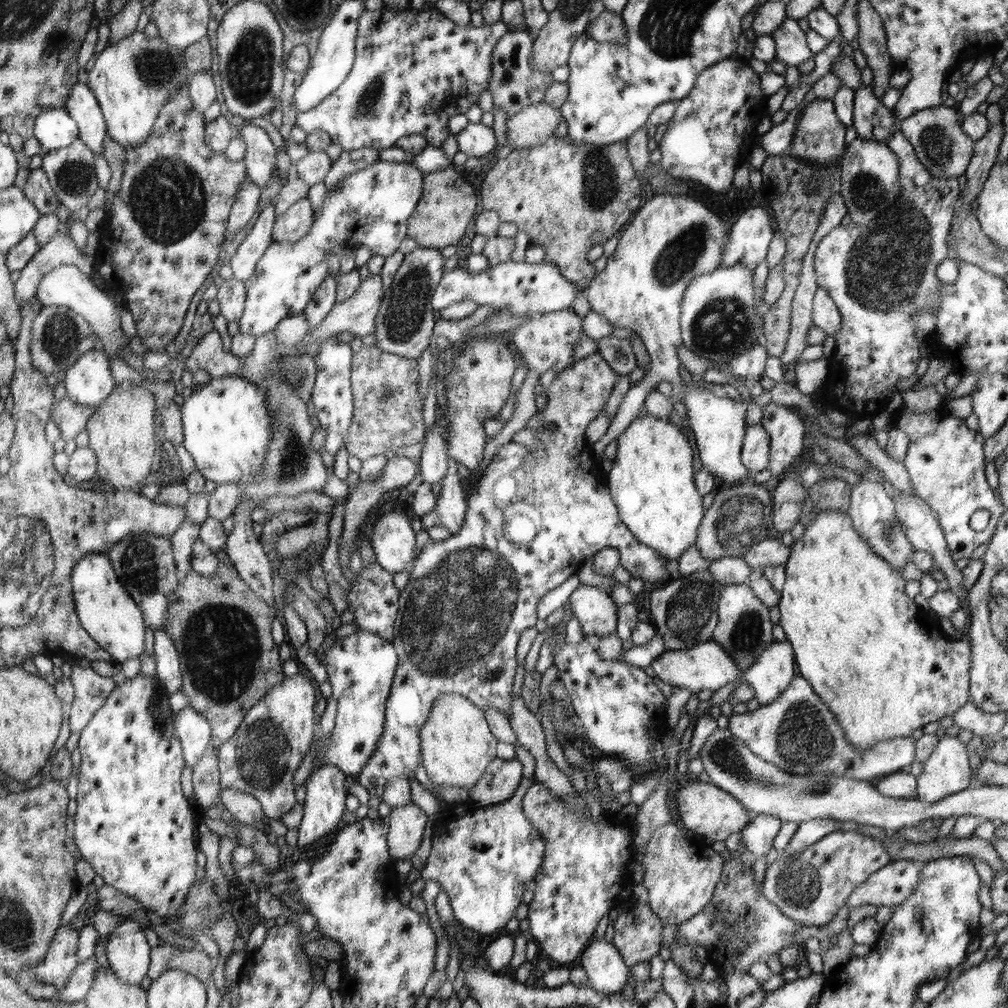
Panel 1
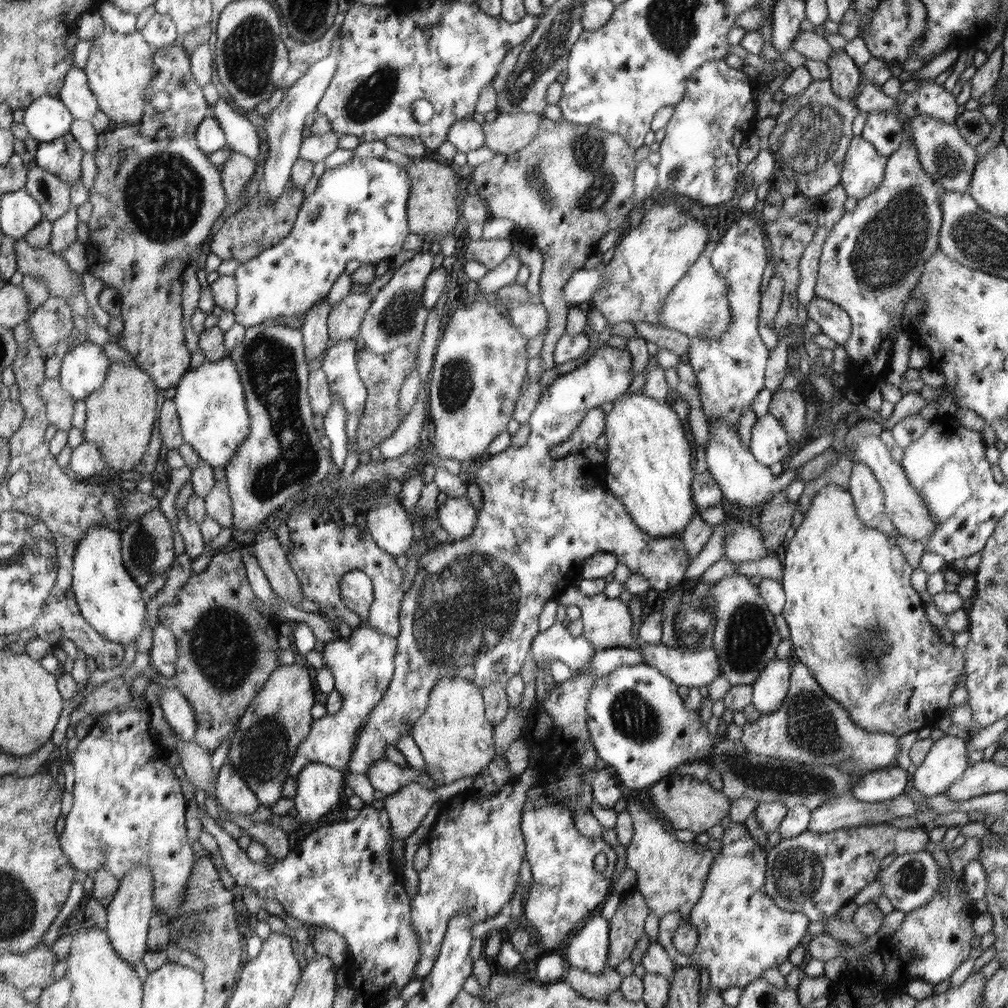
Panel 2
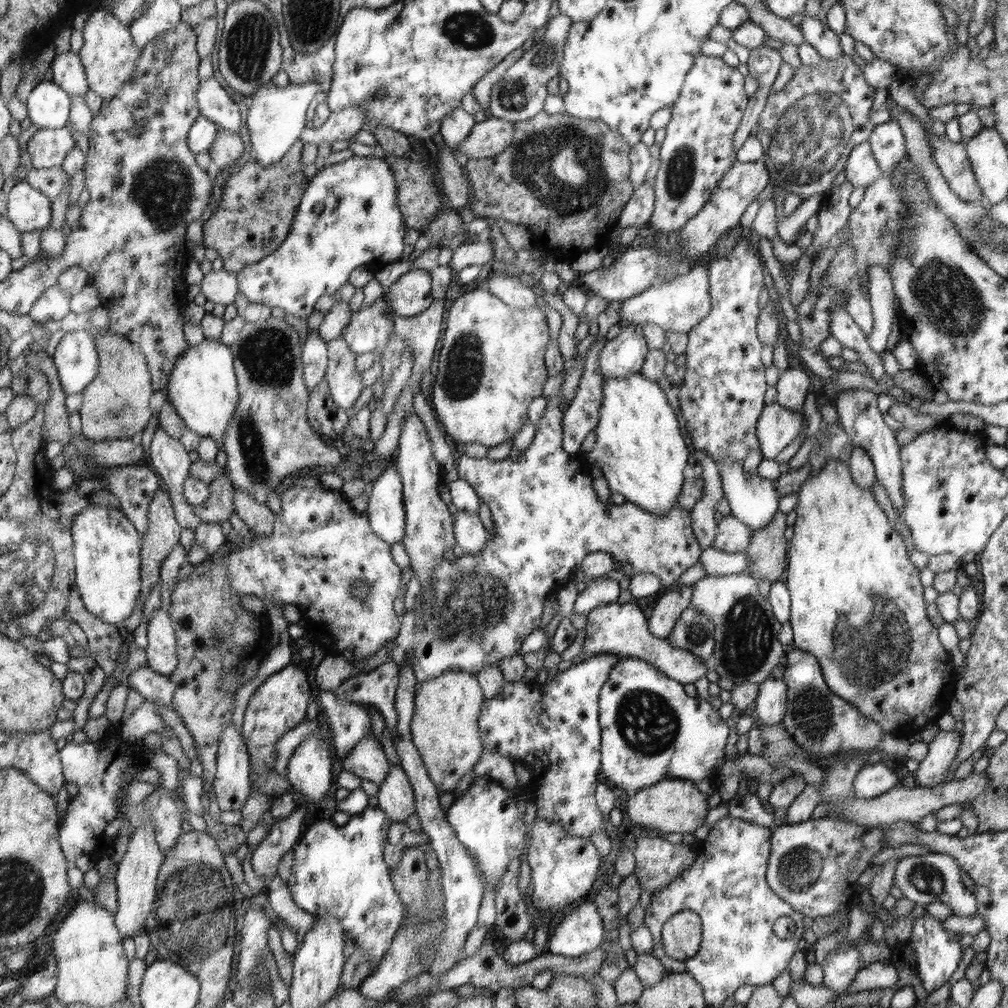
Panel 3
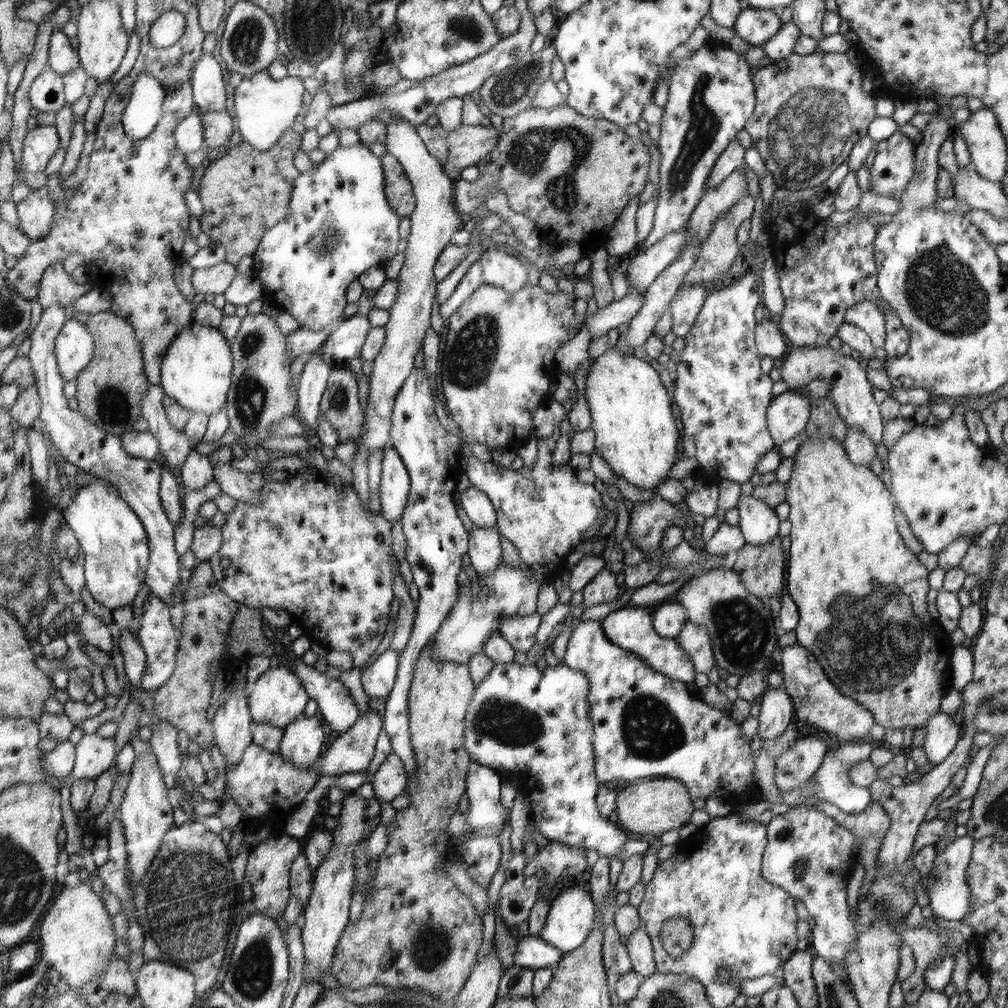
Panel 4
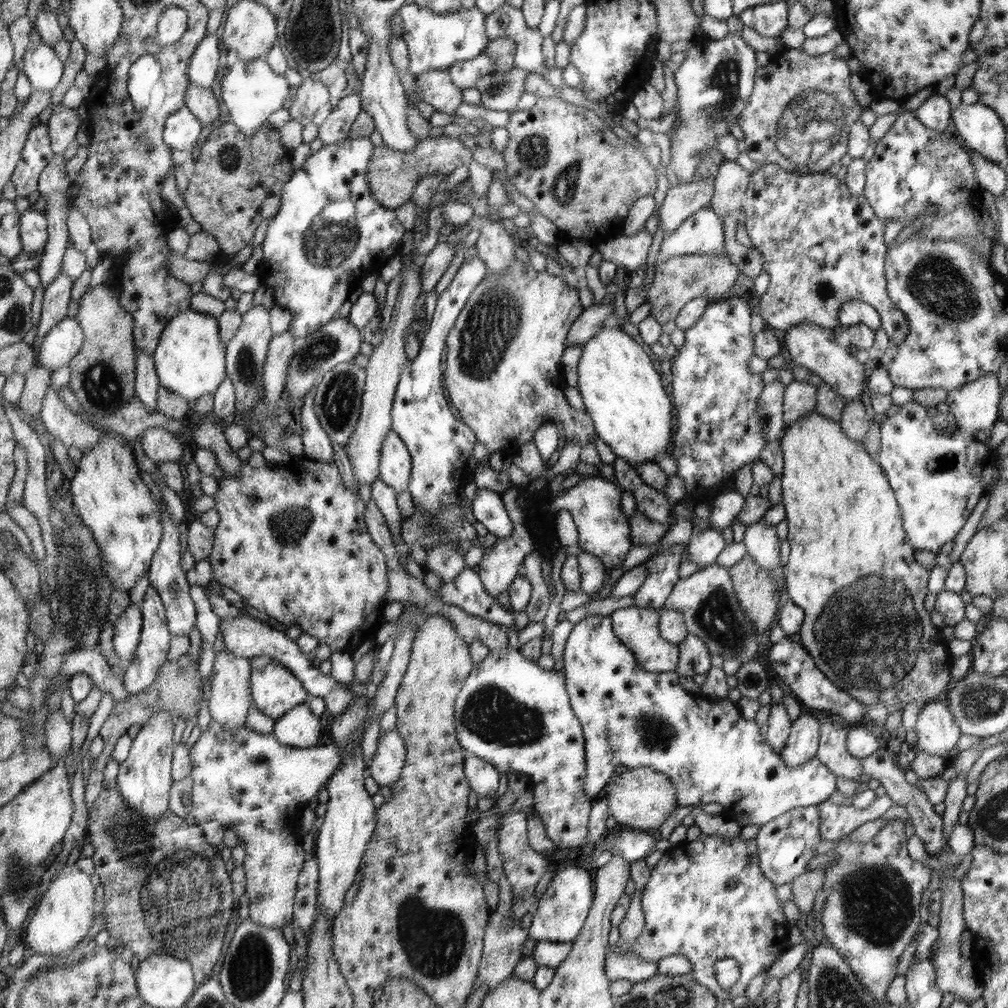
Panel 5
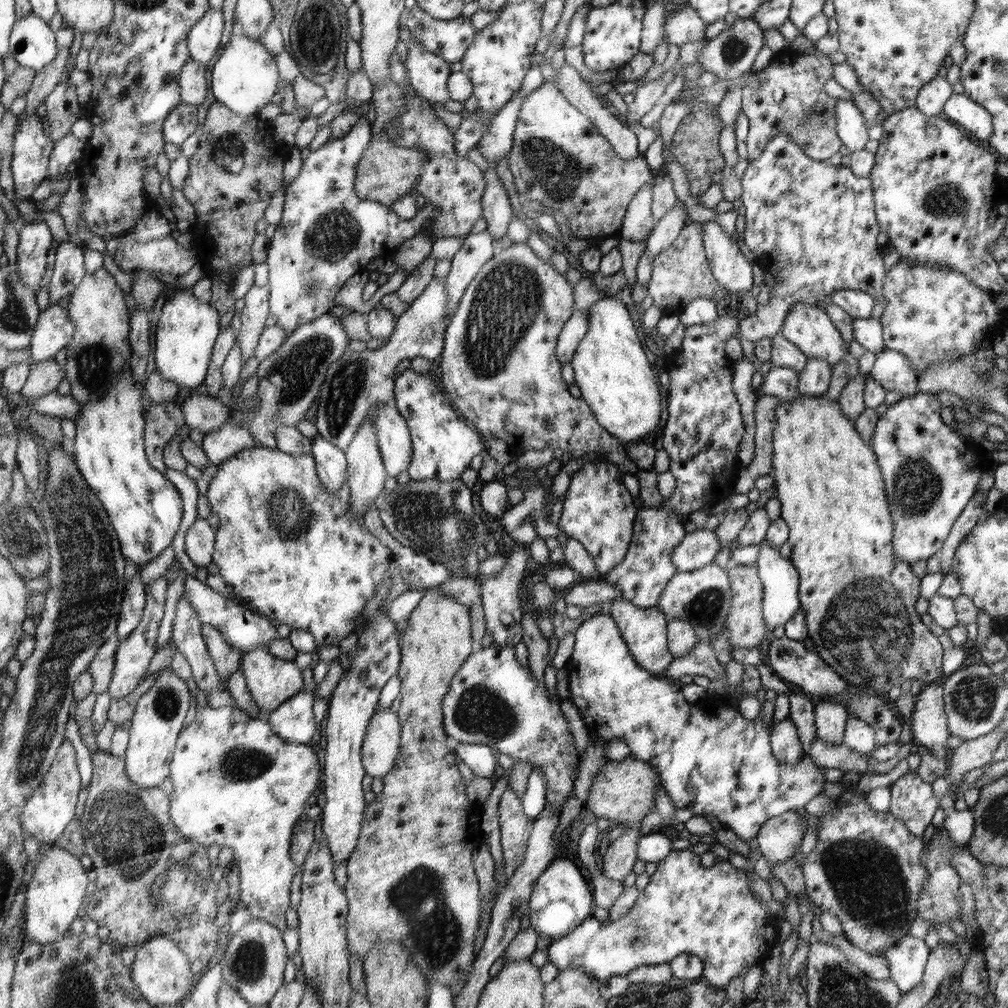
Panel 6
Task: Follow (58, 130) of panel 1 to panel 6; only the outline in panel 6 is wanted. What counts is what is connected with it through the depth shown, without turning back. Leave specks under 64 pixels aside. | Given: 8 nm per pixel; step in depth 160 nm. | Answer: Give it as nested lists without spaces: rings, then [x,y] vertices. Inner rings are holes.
[[[33,12],[17,18],[9,45],[14,60],[36,73],[47,68],[59,56],[55,32]]]

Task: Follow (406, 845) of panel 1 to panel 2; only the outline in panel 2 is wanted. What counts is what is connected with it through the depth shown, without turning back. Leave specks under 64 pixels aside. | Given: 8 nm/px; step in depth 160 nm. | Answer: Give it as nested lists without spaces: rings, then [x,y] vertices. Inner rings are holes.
[[[462,778],[454,783],[442,786],[439,791],[429,791],[422,785],[412,782],[400,791],[384,799],[384,810],[390,815],[393,823],[393,837],[406,840],[412,836],[430,808],[438,802],[443,803],[472,788],[474,778]]]

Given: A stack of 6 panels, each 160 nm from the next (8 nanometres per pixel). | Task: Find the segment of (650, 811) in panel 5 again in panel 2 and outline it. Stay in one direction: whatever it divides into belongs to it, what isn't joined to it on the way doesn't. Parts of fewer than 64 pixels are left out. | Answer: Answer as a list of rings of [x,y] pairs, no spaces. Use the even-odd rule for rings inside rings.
[[[676,773],[655,783],[650,788],[650,799],[676,830],[691,830],[696,835],[720,824],[722,818],[729,815],[731,805],[731,800],[722,792],[714,790],[708,781],[700,782],[692,776]]]

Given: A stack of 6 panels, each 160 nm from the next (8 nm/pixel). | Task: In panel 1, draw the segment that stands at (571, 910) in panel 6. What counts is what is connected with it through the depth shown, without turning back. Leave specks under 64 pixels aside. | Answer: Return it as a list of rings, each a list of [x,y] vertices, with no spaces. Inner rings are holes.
[[[593,937],[576,962],[584,967],[589,985],[598,993],[622,993],[628,985],[631,966],[624,962],[620,951],[604,938]]]

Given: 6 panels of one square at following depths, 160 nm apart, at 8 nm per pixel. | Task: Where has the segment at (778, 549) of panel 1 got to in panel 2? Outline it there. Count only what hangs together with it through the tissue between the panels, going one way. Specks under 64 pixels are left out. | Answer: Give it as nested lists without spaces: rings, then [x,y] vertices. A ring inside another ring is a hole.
[[[728,519],[725,536],[725,558],[735,563],[754,562],[769,555],[762,531],[750,522]]]

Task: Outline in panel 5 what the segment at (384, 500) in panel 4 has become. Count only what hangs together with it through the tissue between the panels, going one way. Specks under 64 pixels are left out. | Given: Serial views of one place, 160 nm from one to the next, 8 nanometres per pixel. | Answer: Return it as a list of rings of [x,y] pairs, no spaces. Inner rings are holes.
[[[393,430],[385,436],[379,462],[379,478],[398,494],[409,488],[412,480],[412,455]]]

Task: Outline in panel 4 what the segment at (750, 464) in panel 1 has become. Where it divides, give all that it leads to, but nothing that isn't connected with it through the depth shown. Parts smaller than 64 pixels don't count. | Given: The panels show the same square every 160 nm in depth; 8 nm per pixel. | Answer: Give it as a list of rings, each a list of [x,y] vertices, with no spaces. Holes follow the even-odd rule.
[[[786,391],[770,401],[766,422],[776,446],[792,438],[803,436],[811,409],[812,399],[798,391]]]

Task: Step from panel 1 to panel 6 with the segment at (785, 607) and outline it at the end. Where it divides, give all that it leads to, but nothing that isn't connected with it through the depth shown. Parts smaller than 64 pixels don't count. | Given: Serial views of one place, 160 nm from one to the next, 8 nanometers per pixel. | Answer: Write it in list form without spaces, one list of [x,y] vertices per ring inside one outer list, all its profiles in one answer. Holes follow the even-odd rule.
[[[796,395],[790,400],[781,398],[776,407],[776,428],[773,432],[773,461],[770,475],[775,482],[775,497],[781,502],[781,519],[789,526],[788,546],[791,548],[790,562],[799,574],[798,598],[802,611],[805,613],[805,623],[808,636],[814,644],[818,656],[826,662],[834,672],[837,672],[847,684],[852,684],[859,689],[867,689],[882,695],[894,686],[901,686],[906,680],[920,680],[925,685],[943,681],[942,659],[945,648],[939,638],[930,630],[929,626],[922,623],[921,615],[916,611],[915,604],[920,594],[920,583],[916,573],[912,571],[912,564],[904,562],[895,553],[893,547],[894,523],[890,516],[890,505],[886,496],[885,484],[877,458],[870,443],[861,437],[854,421],[846,418],[841,411],[837,400],[830,400],[825,395],[802,396]]]

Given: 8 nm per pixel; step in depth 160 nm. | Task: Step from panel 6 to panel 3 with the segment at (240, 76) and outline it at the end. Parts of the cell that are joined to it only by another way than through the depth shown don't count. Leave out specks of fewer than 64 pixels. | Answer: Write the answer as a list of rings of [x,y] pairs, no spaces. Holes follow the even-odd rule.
[[[273,81],[261,84],[249,99],[248,119],[252,154],[262,166],[272,166],[280,162],[287,152],[300,139],[300,134],[306,128],[306,112],[312,98],[321,94],[320,83],[310,81],[302,84],[290,83],[284,88],[278,88]]]

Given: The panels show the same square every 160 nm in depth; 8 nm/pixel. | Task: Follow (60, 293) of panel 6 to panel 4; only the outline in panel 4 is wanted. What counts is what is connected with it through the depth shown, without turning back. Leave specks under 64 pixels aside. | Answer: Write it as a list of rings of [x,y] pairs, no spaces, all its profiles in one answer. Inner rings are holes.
[[[50,305],[43,310],[40,322],[29,336],[31,348],[28,358],[36,377],[37,393],[41,398],[41,428],[60,456],[75,464],[79,470],[107,480],[142,520],[149,539],[149,566],[144,582],[152,595],[163,599],[170,606],[174,585],[180,580],[181,563],[174,548],[174,529],[177,527],[168,520],[159,495],[162,466],[156,460],[147,461],[130,456],[121,447],[119,436],[100,430],[78,411],[68,407],[68,399],[62,391],[65,381],[59,374],[55,355],[55,340],[65,322],[65,308]]]

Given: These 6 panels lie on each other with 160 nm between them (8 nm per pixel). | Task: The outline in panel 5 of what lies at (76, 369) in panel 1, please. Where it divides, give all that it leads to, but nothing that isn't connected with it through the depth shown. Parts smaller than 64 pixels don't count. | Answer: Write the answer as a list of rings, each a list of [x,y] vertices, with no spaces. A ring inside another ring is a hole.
[[[66,317],[43,336],[39,350],[34,353],[36,362],[50,372],[69,366],[73,358],[81,352],[85,341],[81,324],[76,318]]]

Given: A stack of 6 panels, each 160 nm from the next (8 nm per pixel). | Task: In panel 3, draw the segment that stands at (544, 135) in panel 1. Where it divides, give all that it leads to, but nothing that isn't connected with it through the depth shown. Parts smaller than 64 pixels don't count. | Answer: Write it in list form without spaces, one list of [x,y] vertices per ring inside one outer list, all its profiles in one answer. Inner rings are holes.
[[[488,117],[477,122],[469,137],[456,146],[456,150],[466,154],[469,159],[490,158],[505,152],[511,146],[515,124],[503,118]]]

